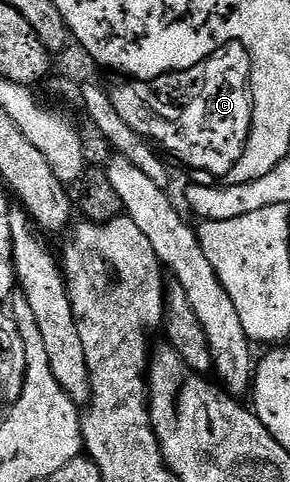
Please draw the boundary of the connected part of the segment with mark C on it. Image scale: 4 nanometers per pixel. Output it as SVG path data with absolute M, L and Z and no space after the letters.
M238 43L225 44L203 62L191 66L185 72L176 73L178 86L185 88L185 121L181 124L181 132L176 132L173 128L166 132L161 129L161 120L169 120L173 116L169 109L173 100L181 96L179 89L169 88L174 80L172 75L161 77L160 87L165 87L162 92L156 92L153 89L156 87L149 82L126 83L126 98L137 99L133 104L133 112L138 120L132 121L133 128L146 140L160 145L166 153L169 151L168 163L176 171L178 168L179 171L186 172L190 181L220 185L227 174L235 170L235 162L243 158L249 137L249 127L253 121L253 102L249 94L250 74L249 51Z

